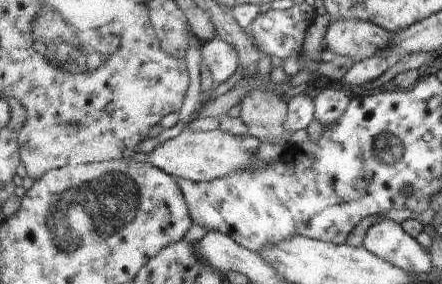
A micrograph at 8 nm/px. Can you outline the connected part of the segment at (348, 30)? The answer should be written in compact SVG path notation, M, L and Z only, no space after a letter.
M331 19L324 33L324 49L329 49L338 58L348 56L354 62L378 56L380 49L390 45L392 33L372 25L369 21L354 19Z

